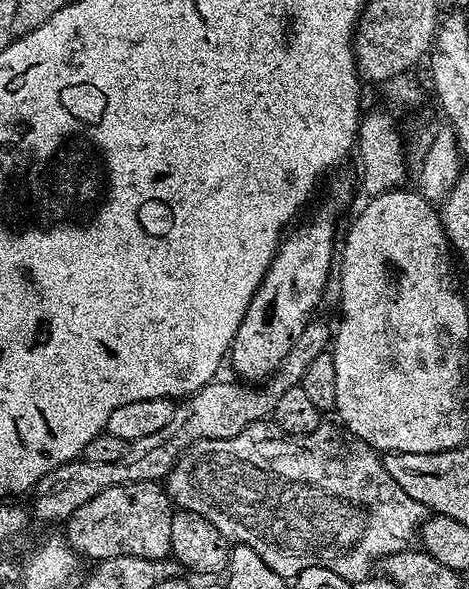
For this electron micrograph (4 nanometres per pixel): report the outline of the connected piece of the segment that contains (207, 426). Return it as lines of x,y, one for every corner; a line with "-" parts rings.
310,321
306,325
303,333
299,333
295,345
291,345
291,353
283,357
277,370
260,385
246,385
241,381
211,382
199,388
195,394
182,398
174,406
171,421
167,421
163,429
147,433
147,437
139,437
134,443
128,444
123,457
115,461
87,461
82,457
73,460
72,463
59,465
59,469
51,469
51,473
40,479
31,492
34,517
42,519
45,523
60,524
70,519
75,509
79,509
79,505
87,505
91,497
99,497
103,489
128,483
155,483
164,480
169,470
173,468
173,464
177,462
177,458
192,443
230,439
243,433
247,425
268,420
275,405
279,405
279,397
283,397
287,389
299,387
303,381
303,373
307,373
311,361
315,361
315,357
319,357
319,353
323,353
330,346
331,327
317,322

